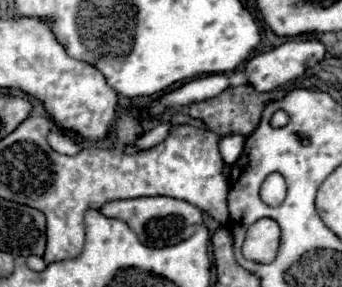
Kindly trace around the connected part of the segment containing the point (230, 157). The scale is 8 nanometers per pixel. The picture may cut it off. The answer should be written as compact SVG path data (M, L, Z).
M232 134L232 136L222 136L220 140L220 154L222 154L222 160L226 164L234 164L242 152L242 146L244 146L244 140L240 134Z

